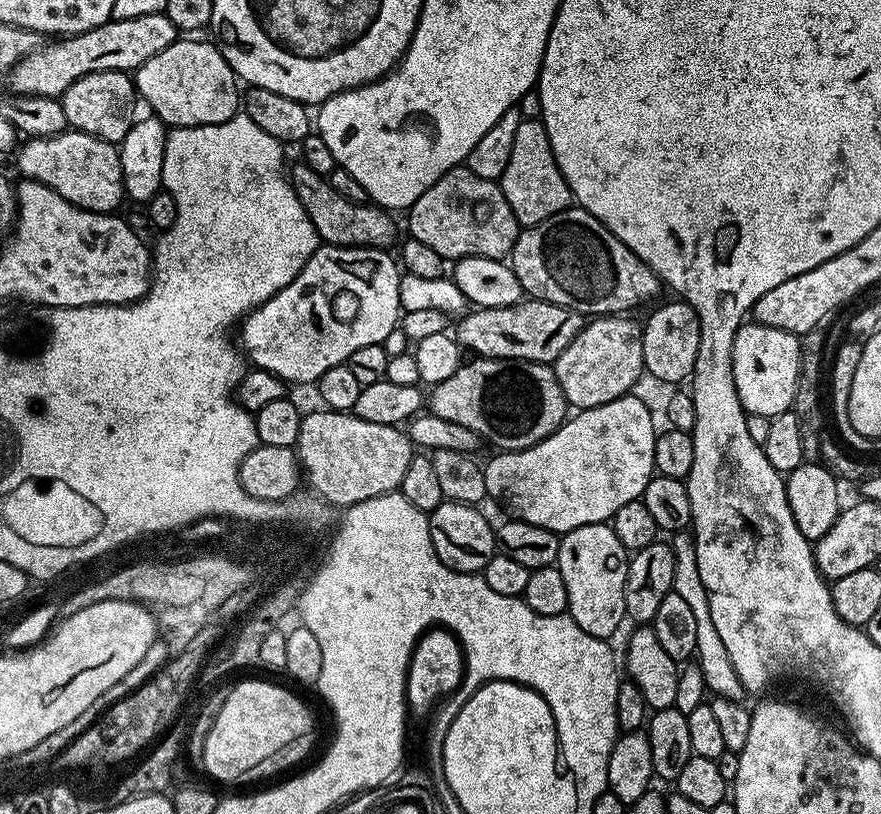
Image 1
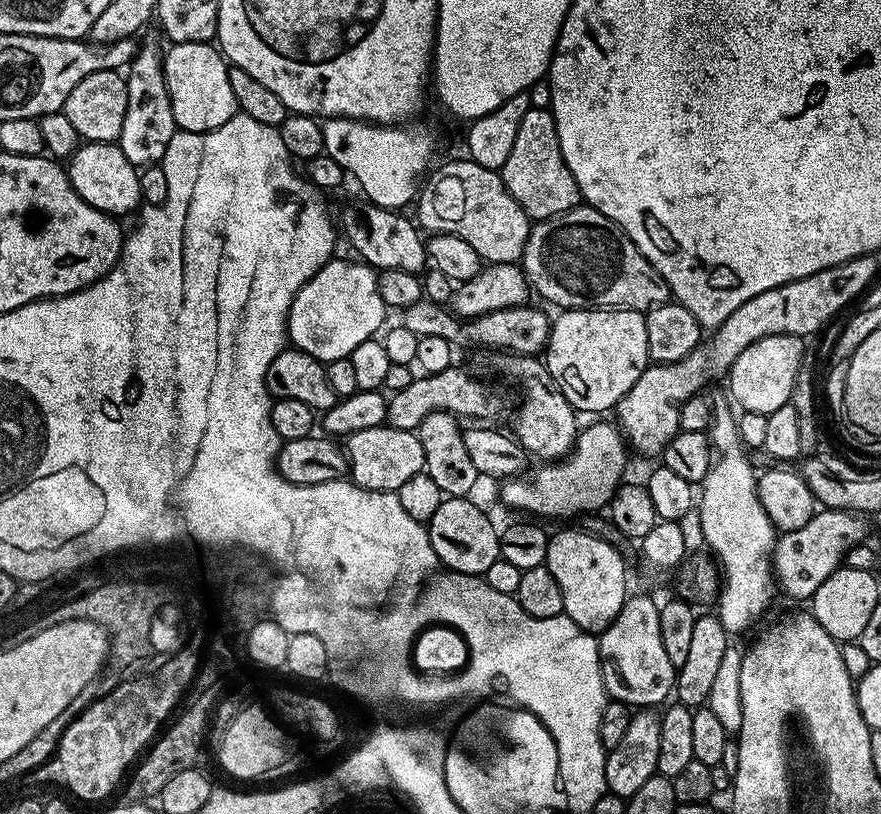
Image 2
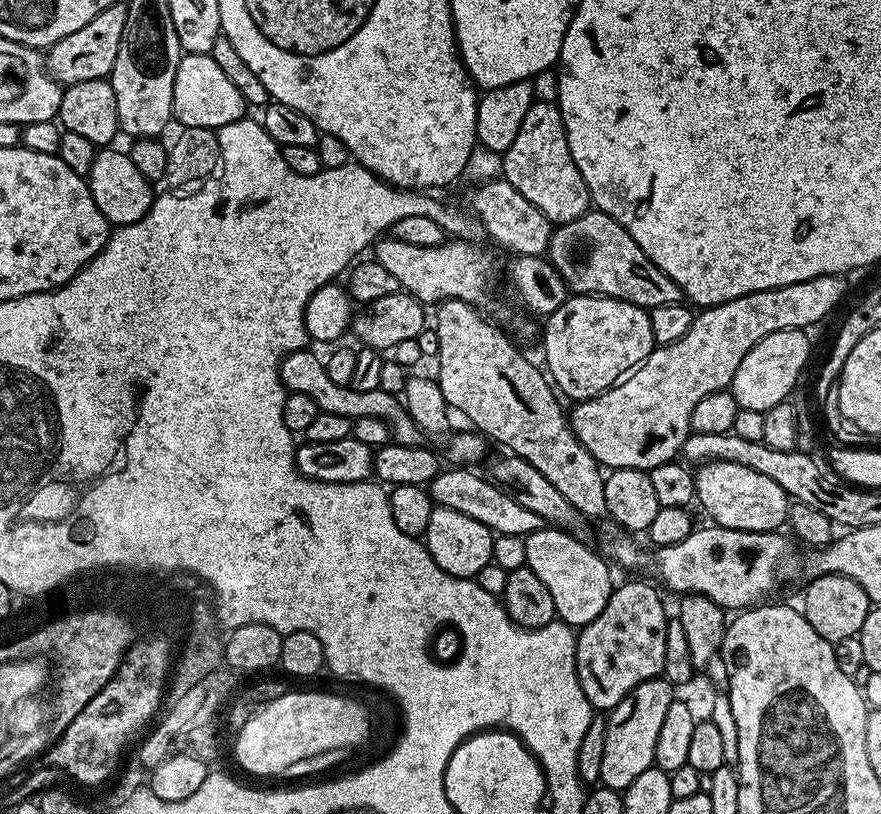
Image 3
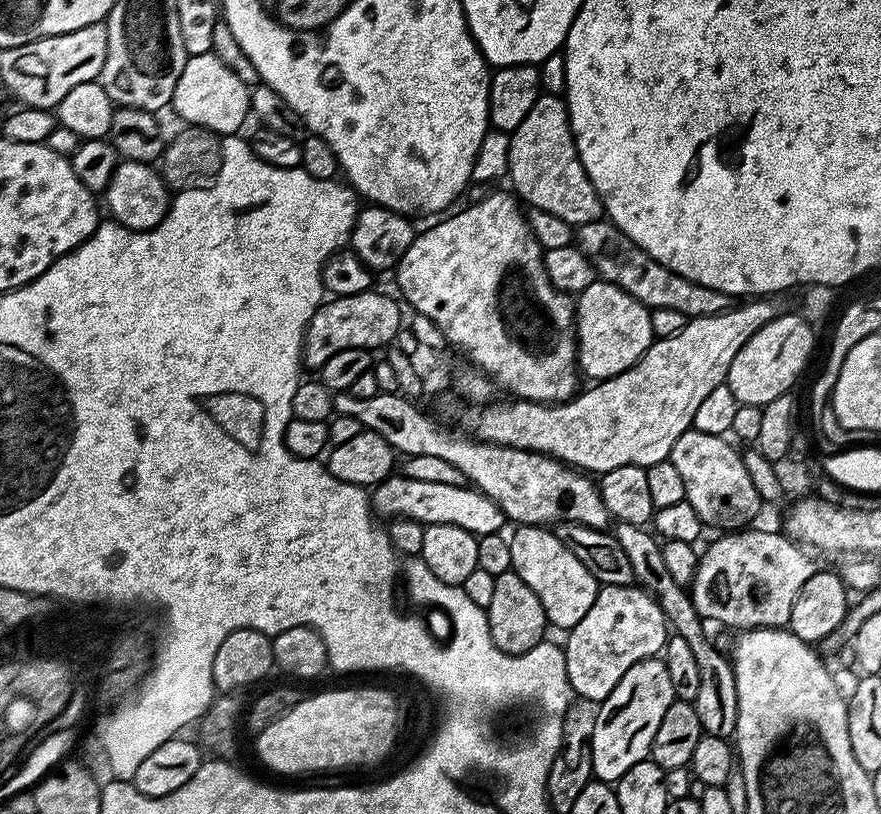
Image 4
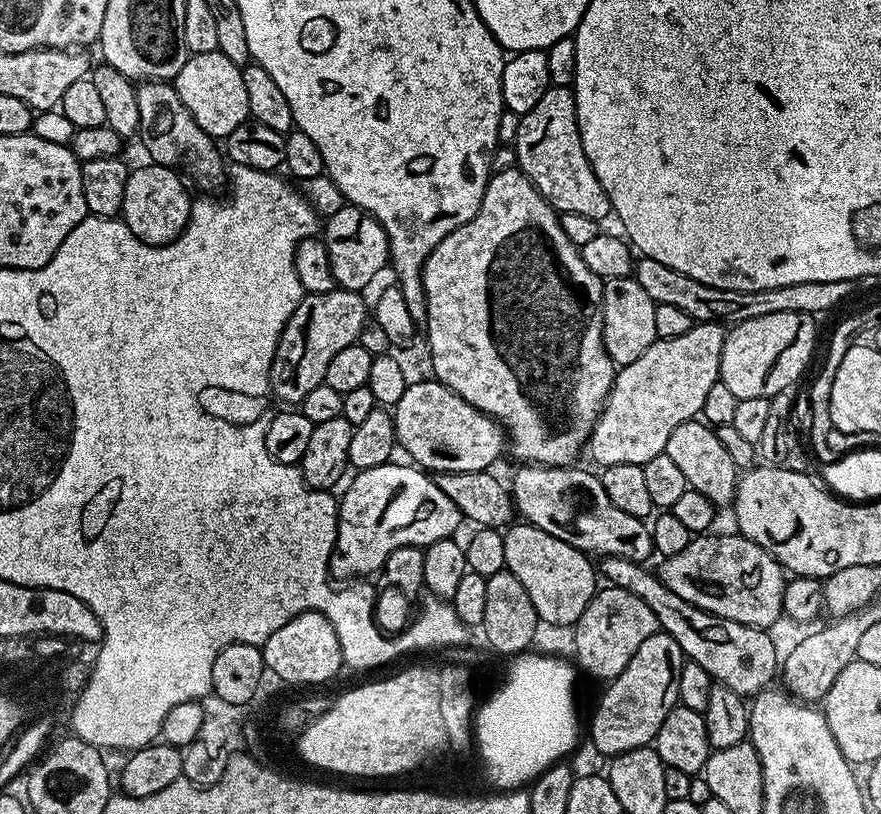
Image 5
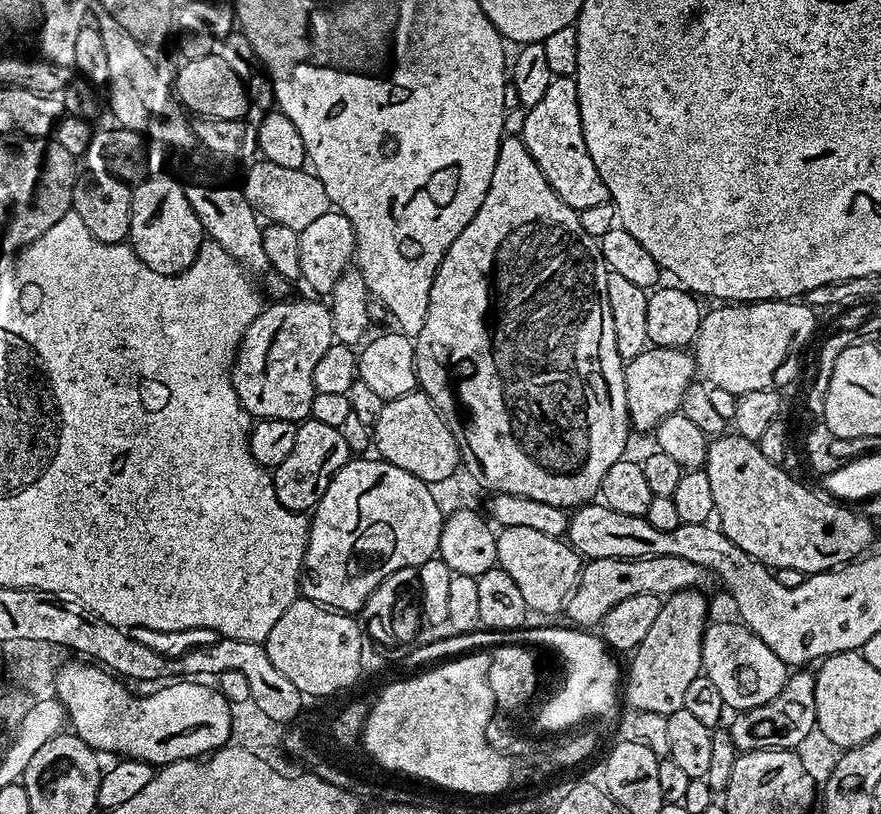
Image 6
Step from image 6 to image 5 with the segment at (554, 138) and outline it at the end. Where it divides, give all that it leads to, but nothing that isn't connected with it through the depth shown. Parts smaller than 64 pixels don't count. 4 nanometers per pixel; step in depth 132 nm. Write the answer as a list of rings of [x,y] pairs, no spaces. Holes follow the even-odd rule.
[[[549,86],[542,99],[524,116],[519,117],[516,128],[516,160],[520,171],[530,178],[530,182],[540,191],[540,196],[557,213],[583,214],[585,218],[594,218],[601,222],[607,221],[607,216],[613,215],[612,203],[602,190],[602,182],[594,174],[590,162],[586,158],[586,150],[582,146],[582,138],[578,130],[576,117],[576,93],[571,87],[558,88]]]

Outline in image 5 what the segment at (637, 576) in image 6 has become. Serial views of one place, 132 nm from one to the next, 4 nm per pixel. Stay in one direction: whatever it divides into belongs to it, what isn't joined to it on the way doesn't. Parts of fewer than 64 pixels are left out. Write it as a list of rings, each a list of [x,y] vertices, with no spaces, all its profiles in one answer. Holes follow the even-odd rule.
[[[713,534],[693,535],[690,546],[686,550],[678,550],[678,554],[663,557],[659,562],[658,575],[661,582],[678,598],[698,606],[702,611],[712,616],[730,618],[730,622],[742,622],[746,626],[771,629],[771,624],[776,619],[781,619],[784,611],[784,586],[786,583],[785,569],[781,568],[770,553],[762,550],[753,540],[745,536],[733,534],[733,536],[712,536]]]

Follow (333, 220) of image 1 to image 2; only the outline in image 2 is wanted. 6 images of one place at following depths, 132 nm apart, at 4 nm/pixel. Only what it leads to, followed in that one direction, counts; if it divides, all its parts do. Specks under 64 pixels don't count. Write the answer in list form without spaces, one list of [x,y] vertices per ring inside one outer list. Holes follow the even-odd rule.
[[[363,202],[364,204],[348,204],[338,216],[338,228],[348,239],[355,255],[363,263],[371,264],[377,270],[389,268],[390,270],[406,270],[417,274],[425,271],[429,263],[426,251],[426,240],[421,229],[411,219],[407,220],[400,210],[380,208],[377,204]]]

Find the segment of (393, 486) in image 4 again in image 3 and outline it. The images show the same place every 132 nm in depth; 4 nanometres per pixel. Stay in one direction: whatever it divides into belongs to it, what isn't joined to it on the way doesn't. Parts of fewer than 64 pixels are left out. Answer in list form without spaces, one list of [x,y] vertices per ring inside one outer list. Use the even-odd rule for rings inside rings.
[[[452,466],[441,470],[430,485],[430,495],[433,505],[450,510],[458,510],[458,514],[466,514],[466,518],[474,518],[474,522],[482,522],[482,526],[492,529],[496,536],[514,534],[526,537],[534,530],[545,527],[545,522],[538,514],[526,510],[519,502],[514,502],[510,494],[502,494],[498,486],[494,486],[476,470],[464,466]]]

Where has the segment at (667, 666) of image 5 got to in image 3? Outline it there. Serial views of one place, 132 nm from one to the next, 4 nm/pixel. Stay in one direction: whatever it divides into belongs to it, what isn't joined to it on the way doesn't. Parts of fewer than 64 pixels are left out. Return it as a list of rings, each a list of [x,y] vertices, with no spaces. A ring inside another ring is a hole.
[[[663,678],[647,680],[634,686],[634,690],[630,690],[630,694],[626,694],[626,698],[622,698],[622,702],[618,702],[618,706],[614,706],[607,713],[599,778],[599,783],[603,787],[626,789],[630,782],[634,782],[634,778],[638,778],[638,774],[653,767],[654,746],[658,746],[658,730],[662,730],[666,710],[670,710],[672,705],[672,692],[673,685]]]

